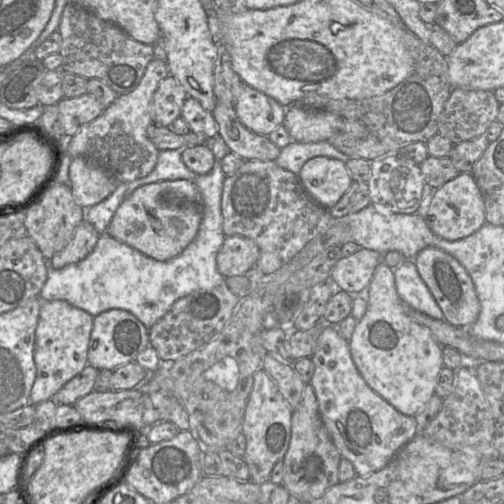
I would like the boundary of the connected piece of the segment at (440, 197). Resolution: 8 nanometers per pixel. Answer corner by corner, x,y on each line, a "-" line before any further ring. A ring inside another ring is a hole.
461,173
436,189
424,219
435,235
449,241
466,238
486,224
484,200
472,174

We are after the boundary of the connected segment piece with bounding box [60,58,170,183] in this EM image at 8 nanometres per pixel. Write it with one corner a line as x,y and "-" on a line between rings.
153,58
147,65
138,86
116,100
94,120
83,125
76,134
60,146
71,158
86,157
126,183
147,176
156,166
159,150
148,138
147,129
153,123
152,99
160,82
170,75
166,62

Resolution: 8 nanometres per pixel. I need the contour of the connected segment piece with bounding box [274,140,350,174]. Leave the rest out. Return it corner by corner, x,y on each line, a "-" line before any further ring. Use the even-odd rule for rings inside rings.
292,140
287,146
281,148
279,156
274,161
278,166
298,174
306,161
317,156
343,162
350,159
328,141
303,143

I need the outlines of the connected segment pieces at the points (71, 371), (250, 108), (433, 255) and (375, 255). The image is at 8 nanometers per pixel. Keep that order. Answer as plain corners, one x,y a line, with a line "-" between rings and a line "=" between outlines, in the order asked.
41,300
35,331
33,359
36,377
30,391
30,404
49,400
88,365
87,354
94,316
64,300
=
244,83
234,108
247,128
266,136
283,125
287,109
274,98
=
433,247
421,250
413,260
419,275
440,306
445,320
456,327
470,327
479,316
481,304
466,269
452,255
=
360,249
356,253
342,257
333,267
330,280
338,290
351,295
366,293
375,268
382,262
382,254
368,249

